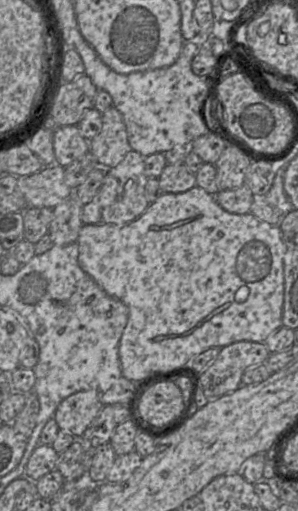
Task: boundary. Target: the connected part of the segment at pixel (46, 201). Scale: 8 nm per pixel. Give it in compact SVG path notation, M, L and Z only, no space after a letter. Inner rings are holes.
M53 164L44 166L29 176L18 176L19 189L31 207L54 208L73 196L73 189L66 183L64 167Z

